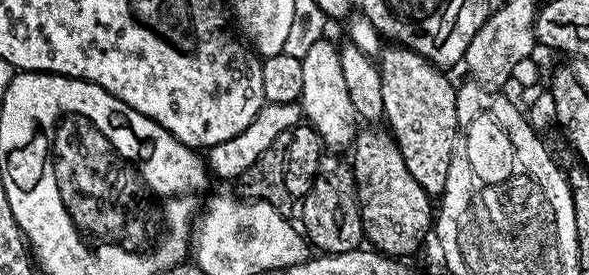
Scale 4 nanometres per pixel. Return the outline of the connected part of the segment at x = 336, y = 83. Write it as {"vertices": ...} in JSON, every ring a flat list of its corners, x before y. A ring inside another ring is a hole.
{"vertices":[[324,37,320,41,316,41,316,45,312,45,308,49,308,53,304,53,300,58,304,73,300,106,305,122,317,129,327,148,349,148,353,144,354,136,360,130,360,120,352,109,352,100,348,98,344,73,340,70,338,47,330,44,329,38]]}

